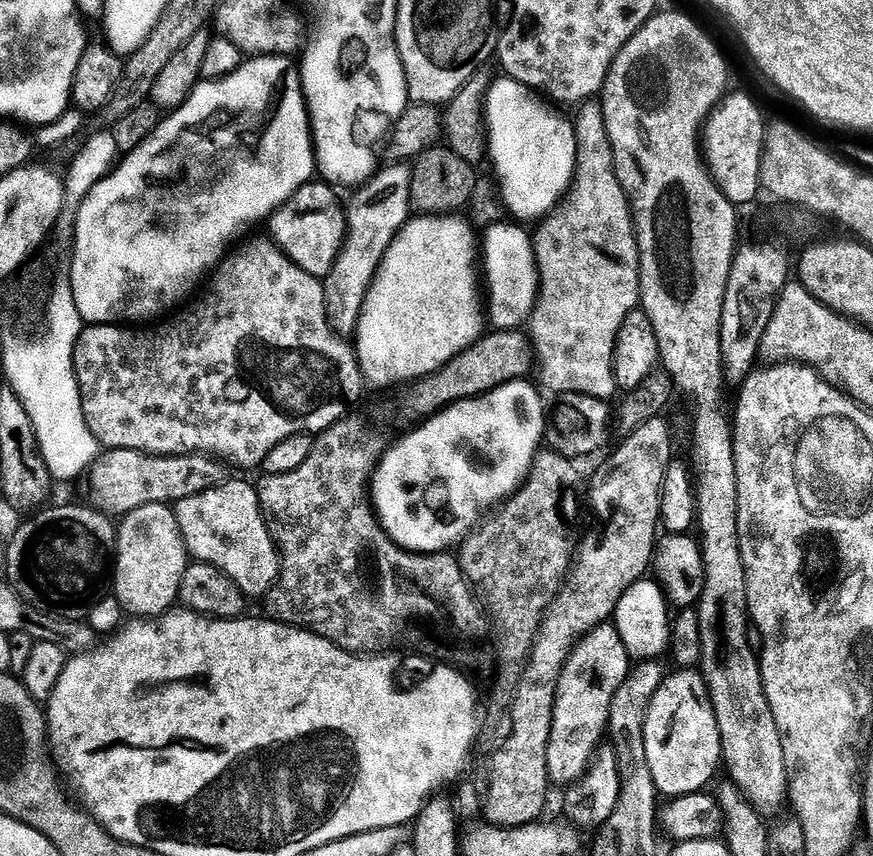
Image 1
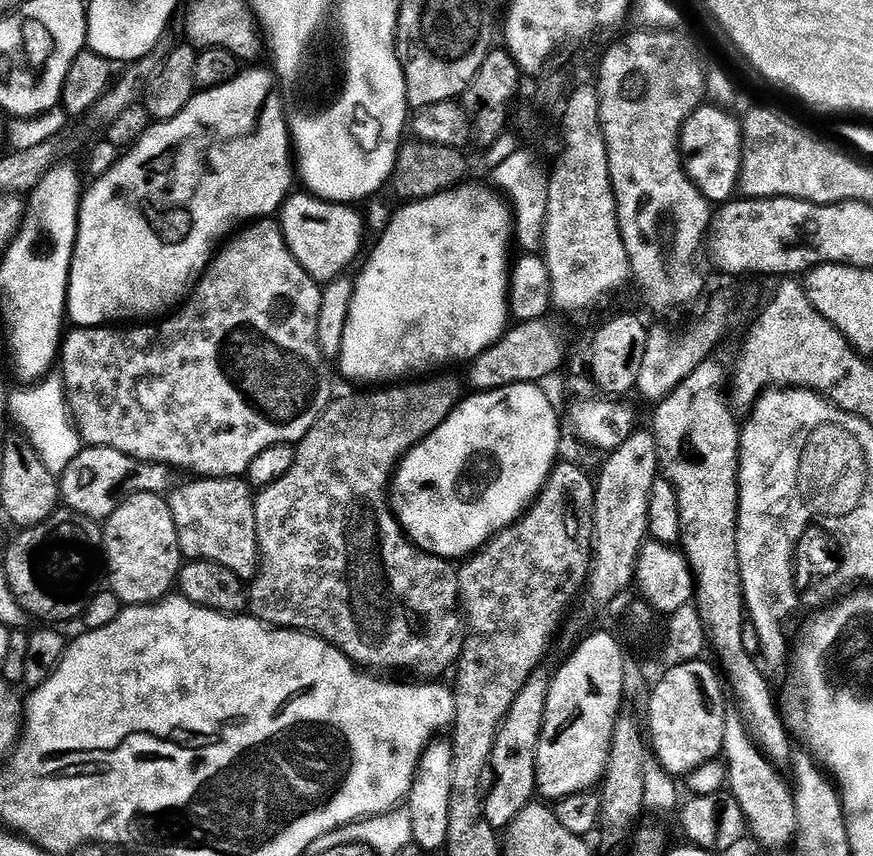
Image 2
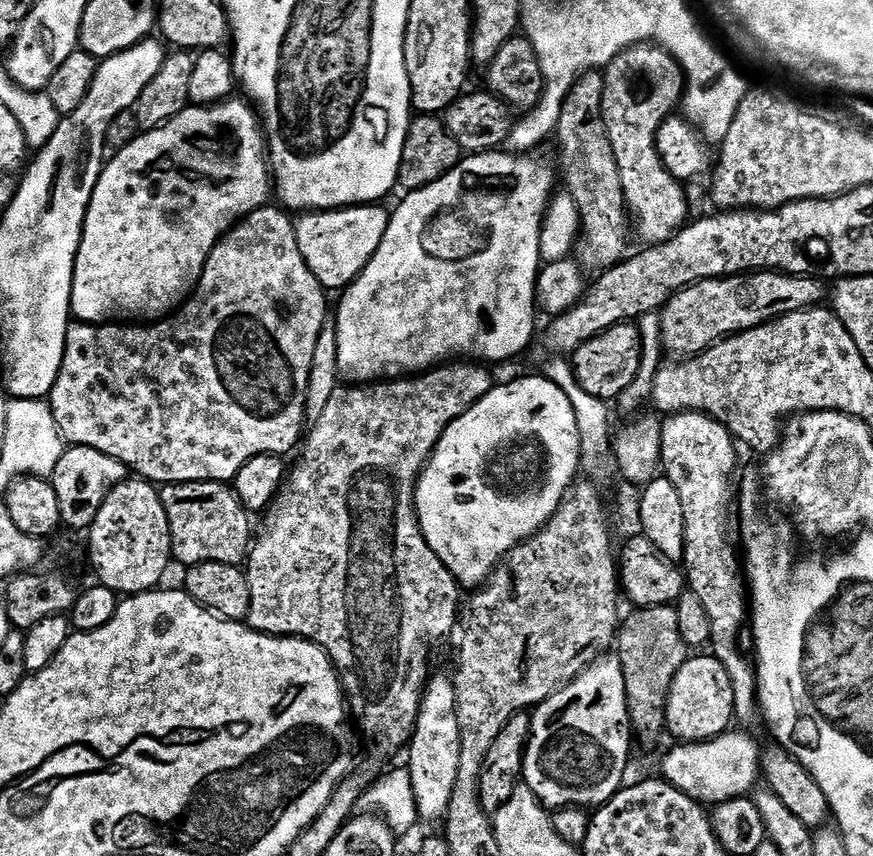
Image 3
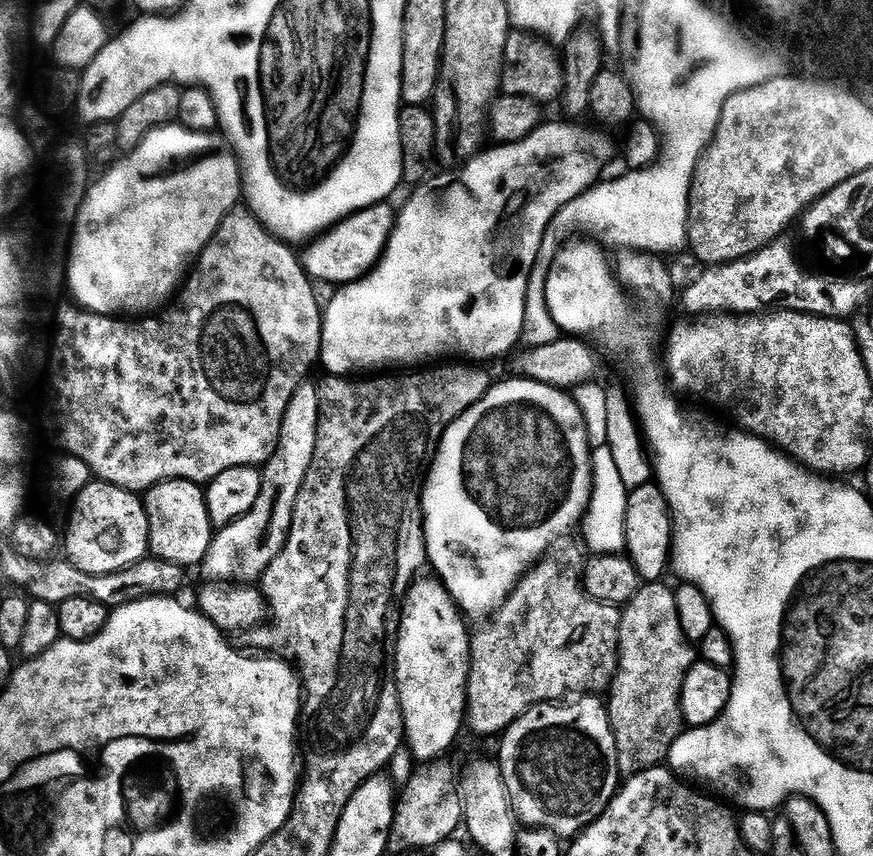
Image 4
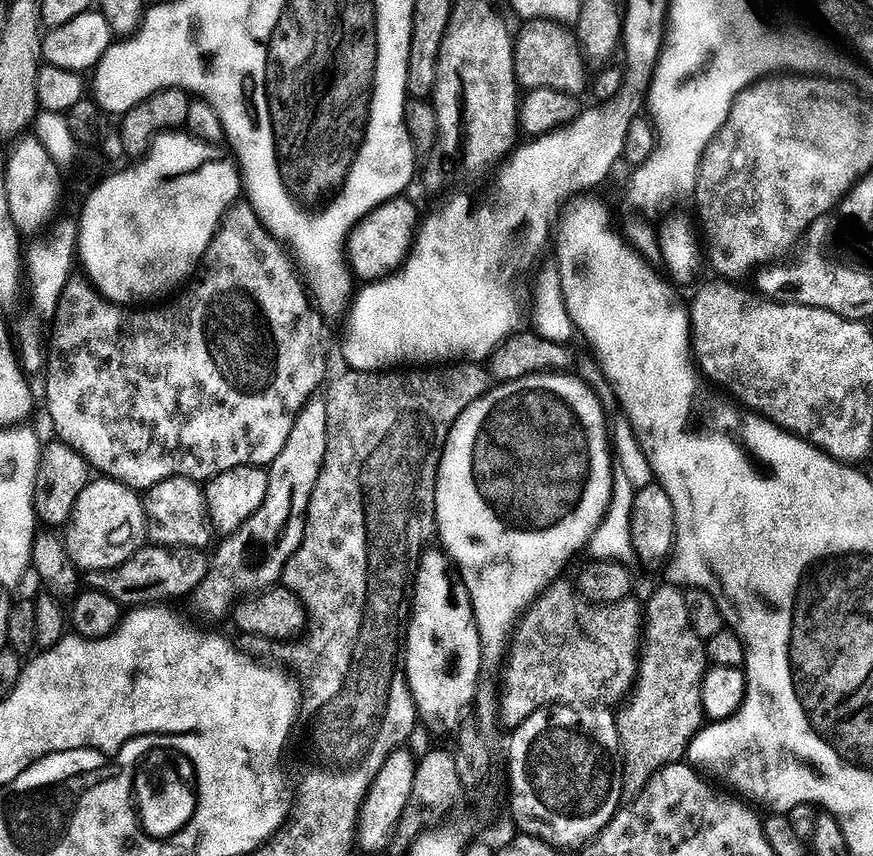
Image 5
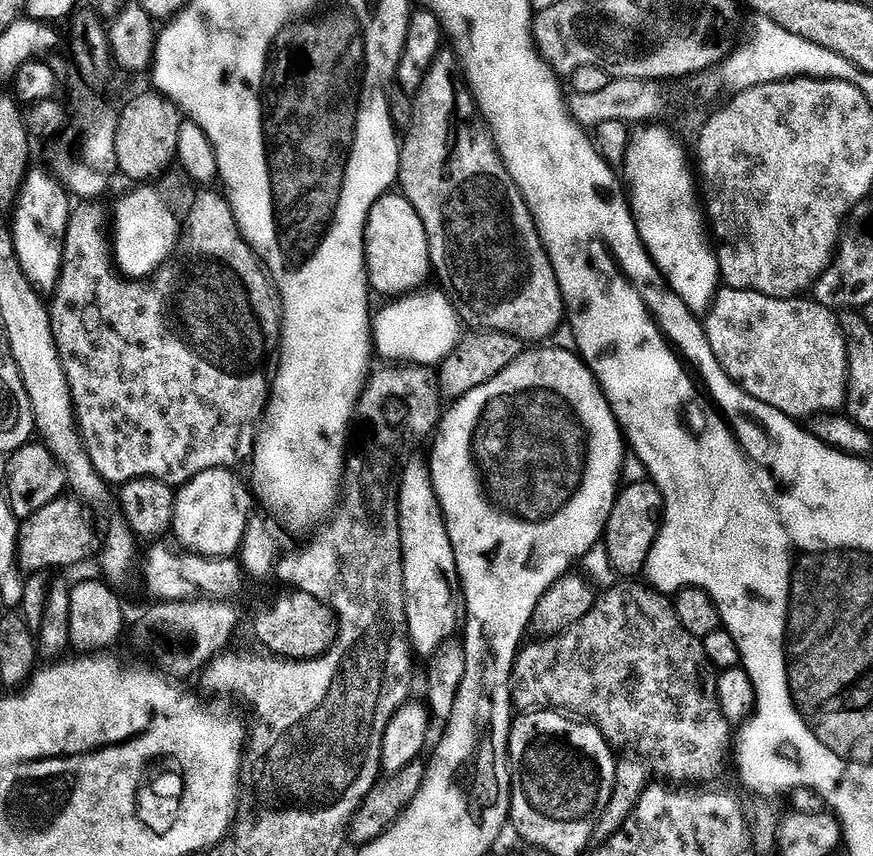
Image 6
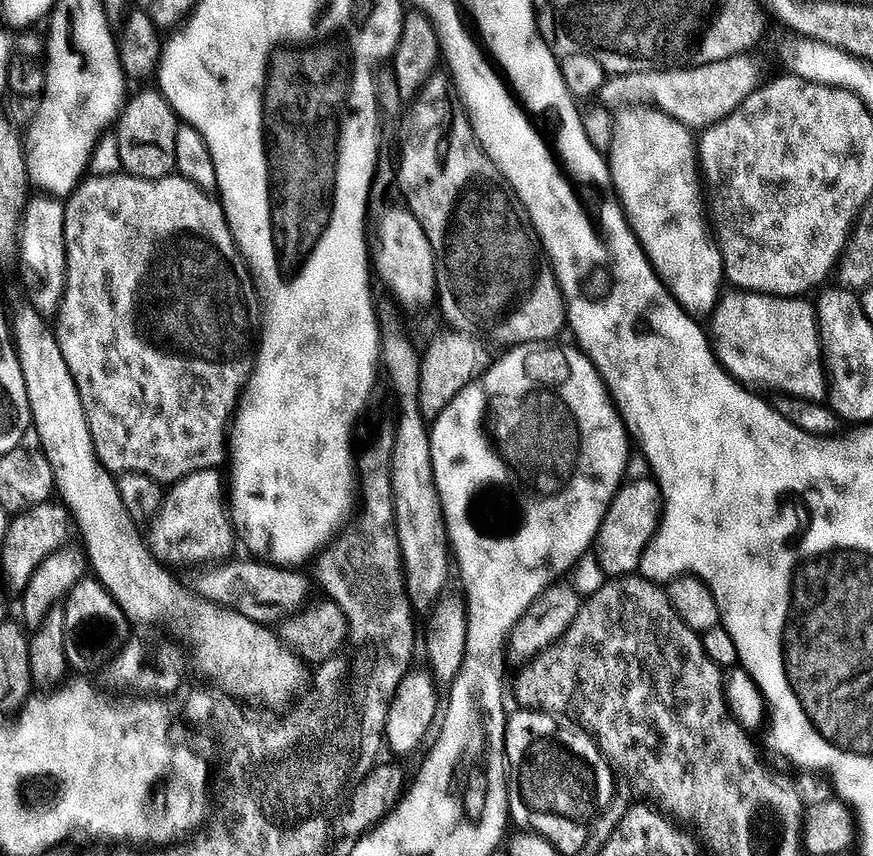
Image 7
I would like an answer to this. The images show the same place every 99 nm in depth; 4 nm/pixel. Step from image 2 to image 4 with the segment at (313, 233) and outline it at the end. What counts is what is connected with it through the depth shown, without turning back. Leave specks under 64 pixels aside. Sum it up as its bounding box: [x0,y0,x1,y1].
[302,202,397,286]

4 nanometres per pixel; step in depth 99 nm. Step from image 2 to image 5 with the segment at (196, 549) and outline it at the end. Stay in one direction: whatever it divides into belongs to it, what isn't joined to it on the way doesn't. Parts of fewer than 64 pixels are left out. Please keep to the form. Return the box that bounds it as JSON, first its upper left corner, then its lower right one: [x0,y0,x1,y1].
[142,476,210,550]

